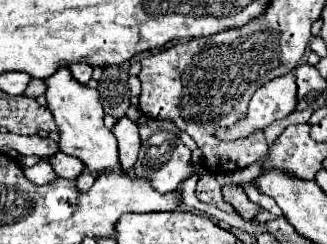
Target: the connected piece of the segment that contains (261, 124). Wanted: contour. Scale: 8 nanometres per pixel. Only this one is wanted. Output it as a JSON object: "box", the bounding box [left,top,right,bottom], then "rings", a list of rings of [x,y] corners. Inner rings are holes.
{"box":[213,73,297,141],"rings":[[[287,73],[257,89],[249,103],[247,115],[227,129],[217,129],[213,135],[221,141],[235,141],[249,137],[255,131],[263,131],[273,121],[291,115],[295,111],[295,105],[297,105],[295,75]]]}

